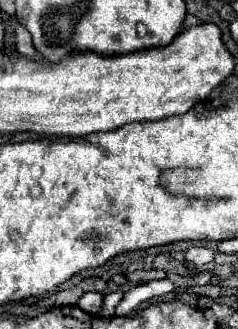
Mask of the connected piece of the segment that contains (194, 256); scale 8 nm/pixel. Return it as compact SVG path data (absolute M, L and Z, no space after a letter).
M191 246L187 252L185 252L185 262L187 264L193 264L197 268L213 262L215 258L215 250L207 248L207 246Z

